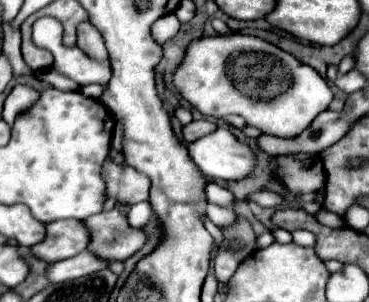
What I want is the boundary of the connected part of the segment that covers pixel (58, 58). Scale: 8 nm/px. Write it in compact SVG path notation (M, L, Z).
M40 18L38 22L34 22L34 42L44 42L56 62L56 70L68 78L72 78L78 86L86 86L86 84L102 84L107 85L108 80L112 78L112 68L110 68L110 60L96 60L90 58L88 54L84 54L78 46L70 46L66 48L62 44L62 36L60 36L60 28L46 28L44 26L46 18Z

